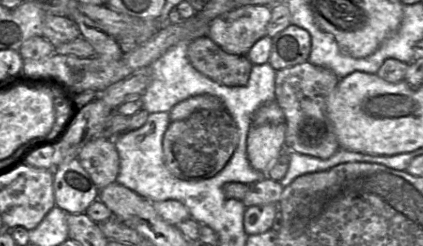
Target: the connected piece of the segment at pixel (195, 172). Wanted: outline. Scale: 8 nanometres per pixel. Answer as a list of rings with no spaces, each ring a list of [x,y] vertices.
[[[225,109],[200,110],[187,119],[172,121],[163,137],[164,162],[175,177],[200,181],[214,177],[228,163],[239,143],[238,127]]]

